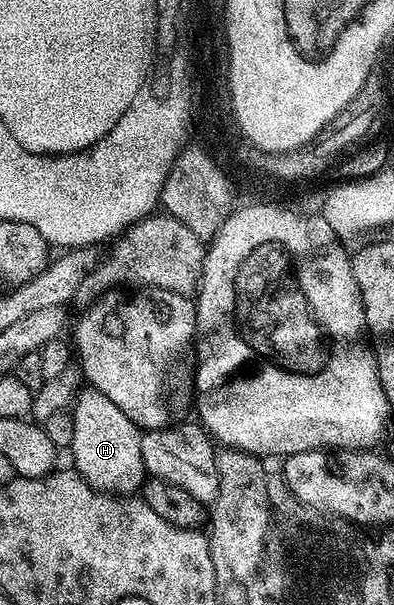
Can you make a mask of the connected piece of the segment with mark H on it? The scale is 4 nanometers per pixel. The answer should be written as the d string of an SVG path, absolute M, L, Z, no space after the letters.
M92 386L82 387L78 392L71 415L75 426L72 467L76 472L98 492L122 498L136 493L147 479L141 449L142 429L111 402L107 394Z

